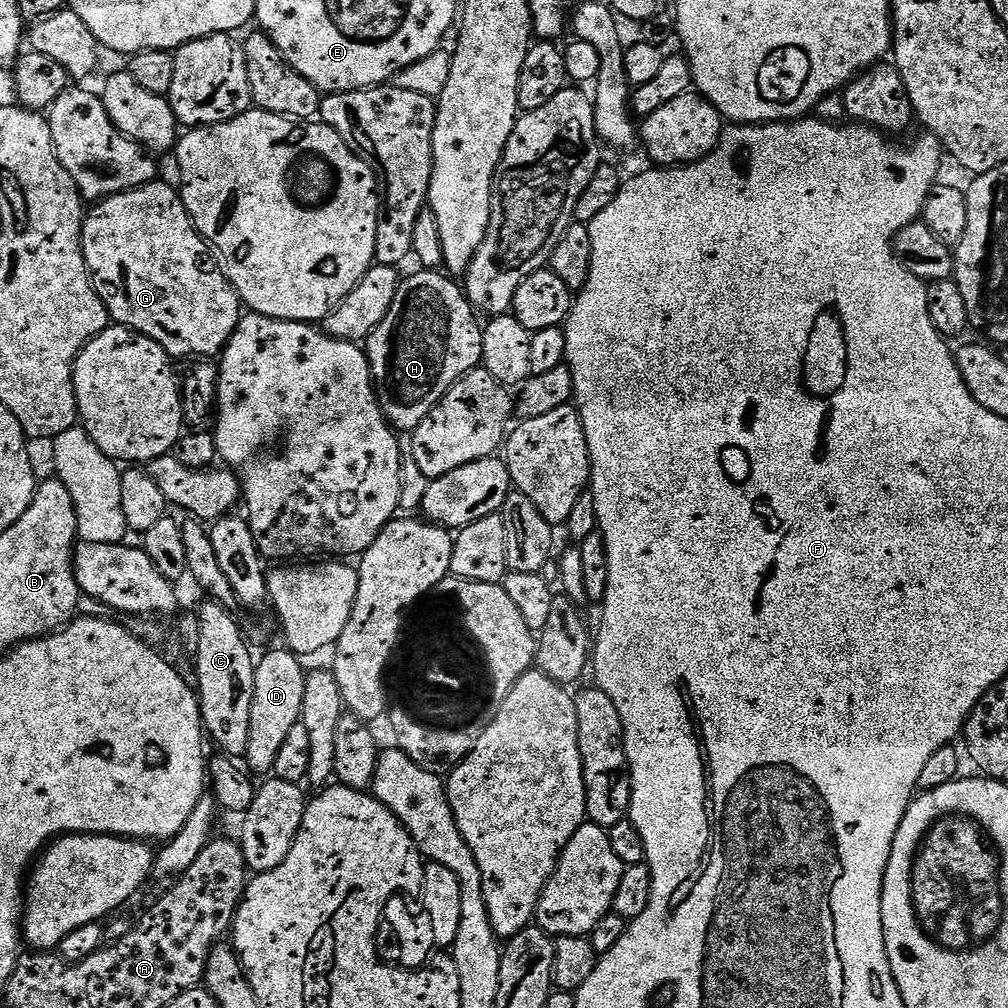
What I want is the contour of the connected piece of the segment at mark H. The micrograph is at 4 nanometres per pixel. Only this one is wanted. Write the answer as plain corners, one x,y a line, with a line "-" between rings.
416,270
413,276
405,275
396,287
394,302
390,302
386,318
382,318
382,322
378,322
366,338
366,355
376,389
376,401
393,429
401,433
404,431
404,434
418,427
422,418
426,418
432,407
452,389
452,384
461,380
471,368
481,367
484,358
484,329
481,321
476,321
477,313
469,304
461,285
440,274
436,270

